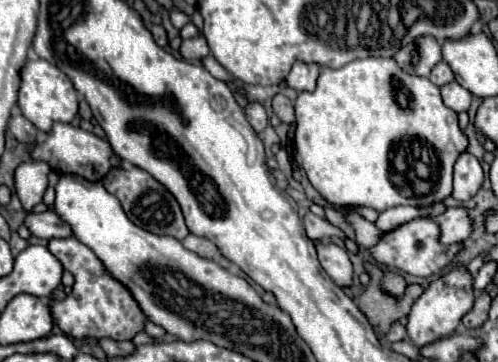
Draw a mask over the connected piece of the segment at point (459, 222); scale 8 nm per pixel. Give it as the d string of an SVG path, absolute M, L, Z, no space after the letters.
M447 208L443 214L429 214L423 218L429 218L439 226L441 244L457 244L471 234L471 220L463 208Z

